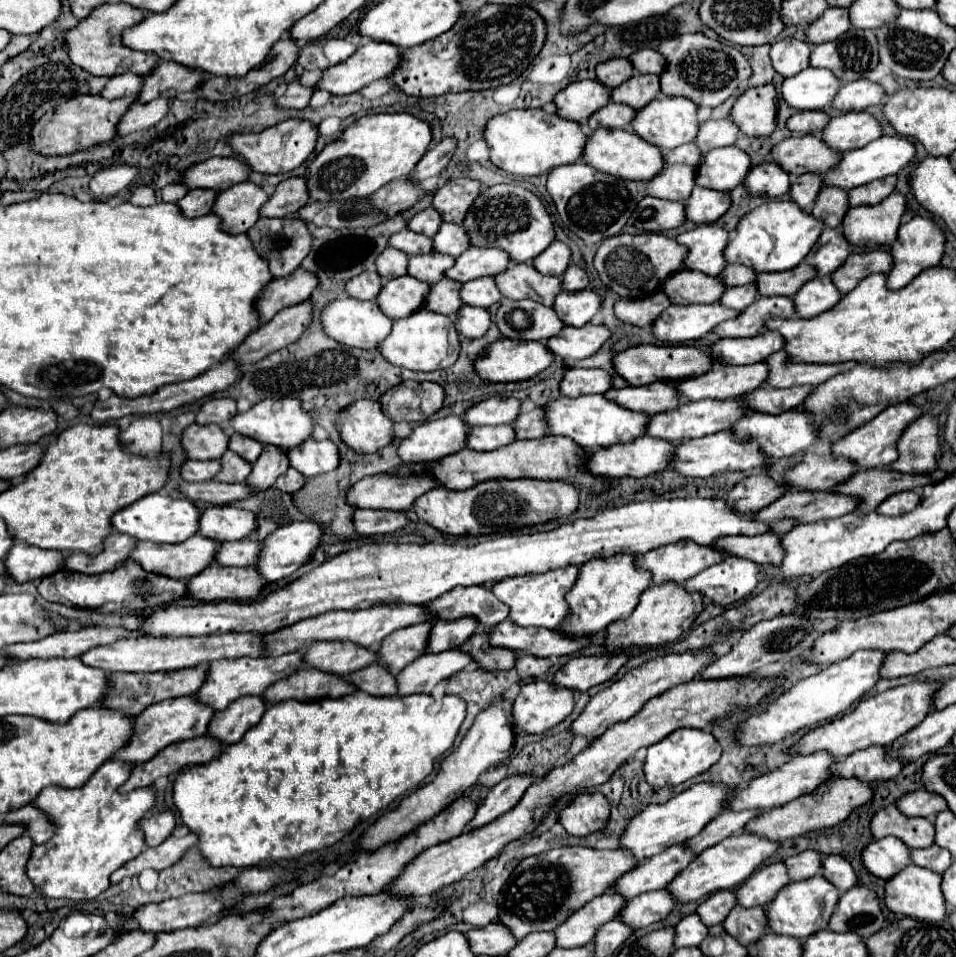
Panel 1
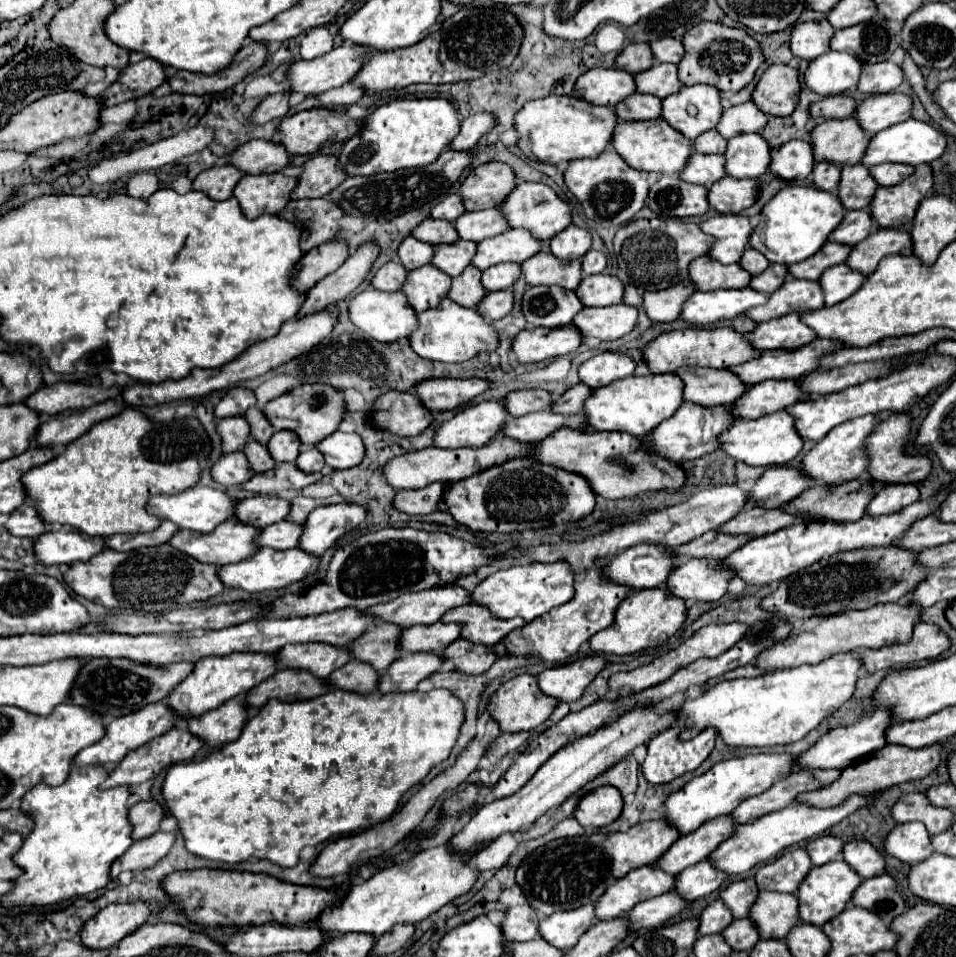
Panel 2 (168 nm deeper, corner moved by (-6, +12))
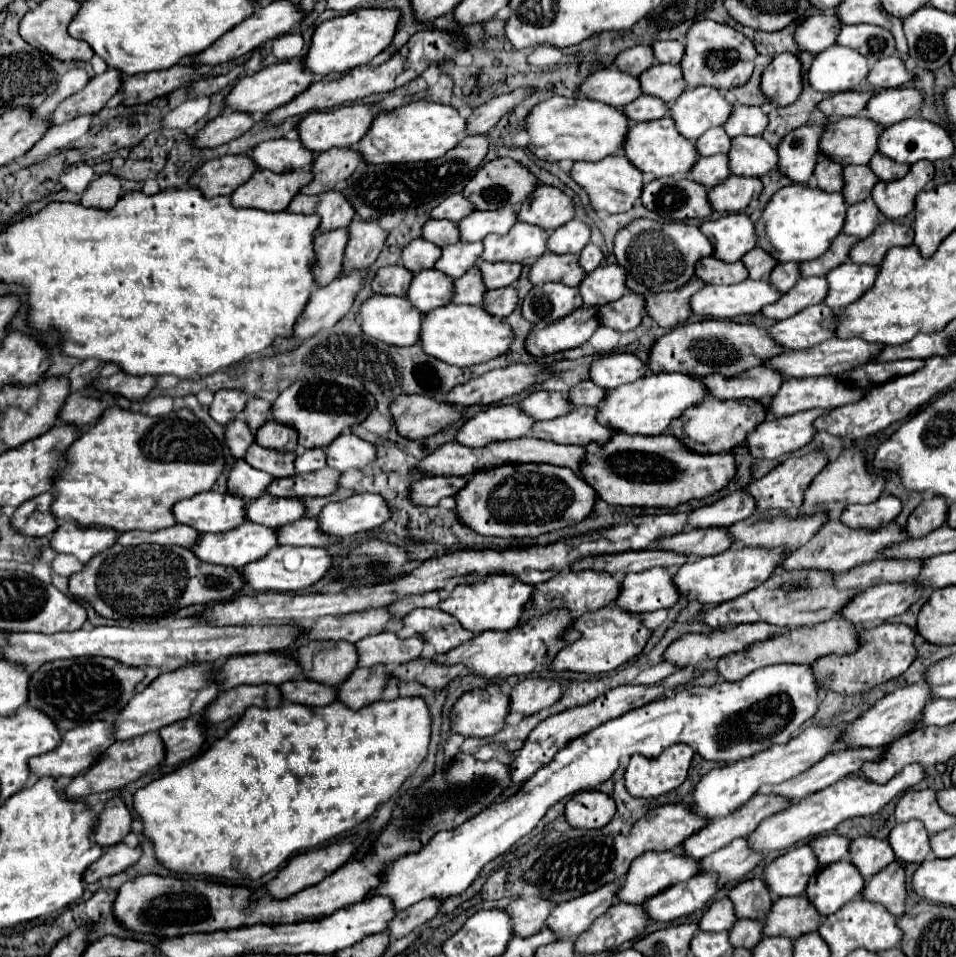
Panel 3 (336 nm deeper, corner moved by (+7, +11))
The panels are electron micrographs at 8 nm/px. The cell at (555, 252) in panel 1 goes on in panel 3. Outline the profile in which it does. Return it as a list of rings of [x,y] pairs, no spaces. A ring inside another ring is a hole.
[[[570,220],[568,224],[556,228],[548,236],[548,252],[554,254],[580,254],[580,250],[590,240],[590,228],[580,220]]]

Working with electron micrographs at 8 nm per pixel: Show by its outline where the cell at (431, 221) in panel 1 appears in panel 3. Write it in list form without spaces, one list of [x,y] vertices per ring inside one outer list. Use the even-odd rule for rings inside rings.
[[[452,194],[448,196],[444,202],[440,202],[436,208],[432,208],[430,216],[432,218],[446,218],[446,220],[454,220],[460,222],[464,216],[468,216],[474,208],[470,206],[470,202],[462,196],[462,194]]]

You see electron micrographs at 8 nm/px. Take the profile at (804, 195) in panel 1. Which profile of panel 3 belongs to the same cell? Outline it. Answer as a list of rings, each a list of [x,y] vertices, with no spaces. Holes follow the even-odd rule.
[[[820,158],[816,168],[814,168],[814,178],[818,180],[818,188],[824,192],[840,192],[842,190],[842,164],[830,160],[830,158]]]

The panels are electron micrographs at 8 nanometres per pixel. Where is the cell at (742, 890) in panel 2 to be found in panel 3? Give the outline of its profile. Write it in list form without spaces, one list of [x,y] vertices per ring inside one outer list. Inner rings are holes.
[[[752,878],[736,884],[728,892],[728,898],[734,904],[736,918],[754,918],[754,920],[758,916],[762,920],[772,902],[772,894],[766,890],[766,884],[760,878]]]

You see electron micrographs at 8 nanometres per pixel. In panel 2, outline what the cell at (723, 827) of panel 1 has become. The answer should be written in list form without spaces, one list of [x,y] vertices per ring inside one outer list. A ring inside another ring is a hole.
[[[801,769],[799,773],[791,773],[789,777],[777,781],[765,793],[749,797],[731,815],[735,817],[737,823],[749,823],[761,815],[797,803],[797,797],[801,793],[809,793],[831,785],[833,781],[839,779],[839,775],[841,775],[839,769]]]

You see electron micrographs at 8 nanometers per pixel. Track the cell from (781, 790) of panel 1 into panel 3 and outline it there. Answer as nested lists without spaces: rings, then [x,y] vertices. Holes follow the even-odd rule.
[[[924,682],[910,684],[906,688],[898,688],[890,694],[886,694],[870,710],[866,710],[860,718],[856,718],[852,724],[848,724],[842,730],[842,734],[838,738],[838,746],[840,748],[882,748],[882,746],[888,746],[890,742],[894,742],[894,738],[900,738],[902,734],[912,732],[910,722],[914,722],[914,718],[918,718],[918,710],[922,710],[922,706],[928,700],[930,700],[930,690]]]

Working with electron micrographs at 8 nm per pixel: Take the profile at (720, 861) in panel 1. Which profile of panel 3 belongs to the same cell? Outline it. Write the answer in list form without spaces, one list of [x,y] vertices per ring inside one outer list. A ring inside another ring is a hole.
[[[910,764],[906,766],[906,770],[898,772],[890,782],[886,784],[874,784],[874,782],[862,782],[862,778],[842,778],[836,784],[810,794],[808,798],[802,798],[798,802],[794,802],[792,806],[780,810],[778,814],[772,814],[768,818],[764,818],[758,826],[758,830],[754,830],[752,834],[748,834],[746,842],[750,846],[752,852],[772,852],[772,850],[786,850],[792,848],[794,844],[806,840],[806,838],[814,838],[822,832],[828,832],[832,828],[836,828],[840,822],[854,818],[854,816],[870,816],[876,814],[878,810],[882,810],[896,794],[900,794],[902,790],[912,788],[914,784],[918,784],[922,778],[926,776],[926,772],[922,770],[922,766],[918,764]]]

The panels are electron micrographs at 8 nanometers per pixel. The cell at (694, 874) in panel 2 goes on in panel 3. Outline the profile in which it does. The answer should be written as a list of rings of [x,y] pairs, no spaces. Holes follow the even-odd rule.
[[[744,838],[730,842],[728,846],[716,850],[714,854],[700,860],[702,874],[716,874],[718,886],[726,886],[734,880],[740,880],[744,874],[754,870],[762,862],[764,854],[754,854],[748,850]]]

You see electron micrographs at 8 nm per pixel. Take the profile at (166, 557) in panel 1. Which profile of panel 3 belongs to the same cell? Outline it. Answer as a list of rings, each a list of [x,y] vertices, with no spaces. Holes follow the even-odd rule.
[[[244,522],[226,534],[202,534],[190,552],[202,562],[240,570],[246,562],[262,558],[274,546],[278,546],[274,528]]]

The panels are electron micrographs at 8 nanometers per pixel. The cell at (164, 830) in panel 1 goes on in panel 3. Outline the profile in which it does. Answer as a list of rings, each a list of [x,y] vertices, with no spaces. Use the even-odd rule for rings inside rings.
[[[114,798],[106,804],[104,812],[98,818],[98,828],[94,840],[102,846],[112,846],[122,842],[132,828],[132,814],[122,798]]]

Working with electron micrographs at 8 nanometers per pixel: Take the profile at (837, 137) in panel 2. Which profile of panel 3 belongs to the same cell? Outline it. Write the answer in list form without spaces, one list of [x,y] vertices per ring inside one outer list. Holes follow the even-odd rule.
[[[864,116],[832,120],[820,138],[820,152],[840,164],[868,164],[876,154],[878,134],[882,132]]]

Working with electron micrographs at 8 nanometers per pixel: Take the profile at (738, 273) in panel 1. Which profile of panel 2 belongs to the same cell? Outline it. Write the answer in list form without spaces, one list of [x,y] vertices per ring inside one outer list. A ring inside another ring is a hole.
[[[747,247],[745,253],[743,253],[743,257],[741,257],[741,261],[739,261],[739,265],[741,265],[745,271],[749,271],[751,275],[759,275],[759,273],[763,273],[763,269],[767,269],[769,261],[767,261],[767,259],[763,257],[763,253],[759,253],[757,249]]]

